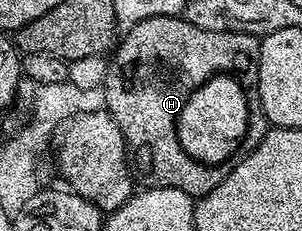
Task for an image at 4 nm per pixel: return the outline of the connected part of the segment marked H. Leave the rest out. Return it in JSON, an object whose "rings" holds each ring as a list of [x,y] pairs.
{"rings":[[[154,16],[153,18],[145,18],[141,22],[137,22],[133,27],[126,29],[122,33],[121,39],[118,41],[117,47],[114,49],[113,55],[110,57],[107,73],[105,74],[104,86],[104,102],[105,111],[107,111],[117,122],[117,126],[121,130],[123,140],[127,144],[130,163],[133,165],[133,172],[136,177],[139,176],[144,180],[147,188],[172,188],[173,190],[185,190],[185,194],[189,194],[193,198],[202,198],[208,196],[217,186],[221,186],[221,182],[227,176],[223,170],[203,170],[203,166],[191,162],[185,154],[183,154],[183,140],[179,130],[213,130],[213,82],[215,80],[247,80],[247,78],[259,78],[259,46],[260,37],[250,36],[245,33],[221,32],[214,33],[213,30],[198,29],[197,26],[191,25],[189,21],[179,16]]]}

